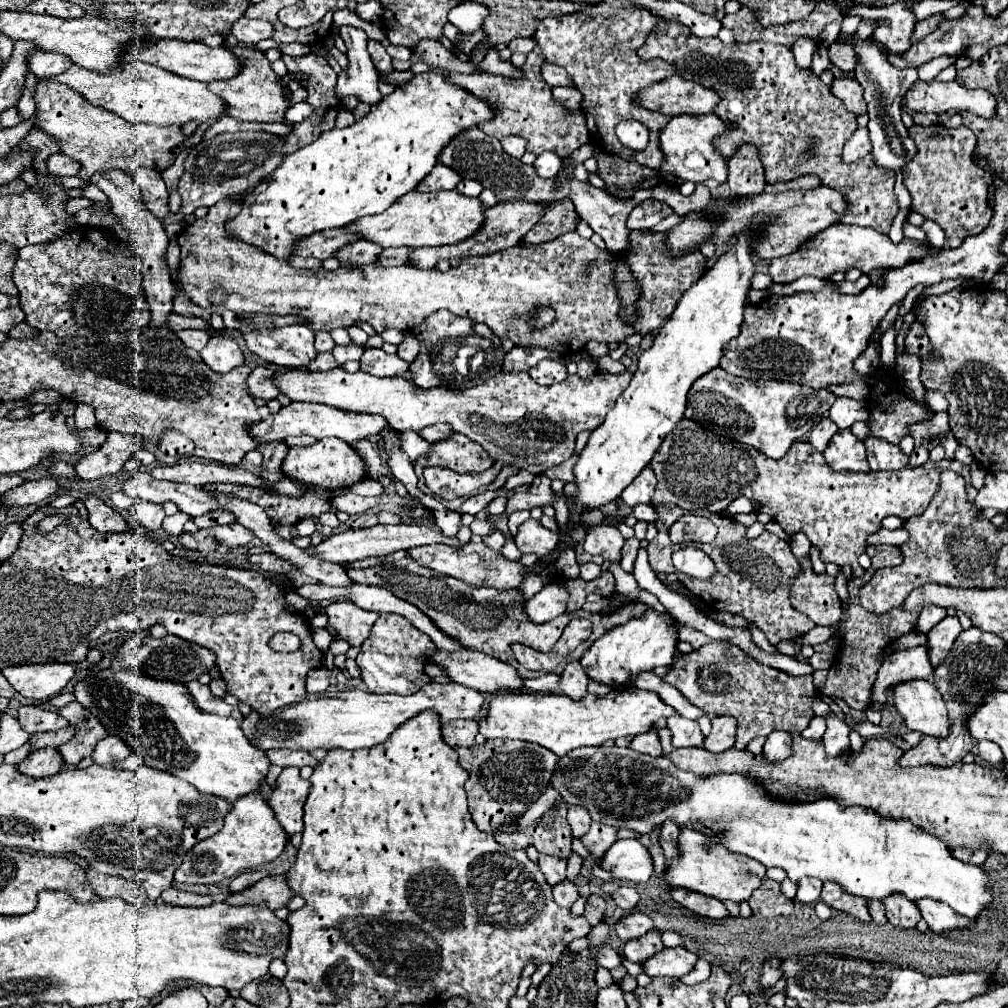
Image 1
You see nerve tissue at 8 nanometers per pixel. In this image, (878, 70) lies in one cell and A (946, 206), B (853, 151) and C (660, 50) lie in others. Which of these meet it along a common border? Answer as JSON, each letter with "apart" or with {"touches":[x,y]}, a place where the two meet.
{"A":{"touches":[915,146]},"B":{"touches":[869,139]},"C":{"touches":[879,167]}}

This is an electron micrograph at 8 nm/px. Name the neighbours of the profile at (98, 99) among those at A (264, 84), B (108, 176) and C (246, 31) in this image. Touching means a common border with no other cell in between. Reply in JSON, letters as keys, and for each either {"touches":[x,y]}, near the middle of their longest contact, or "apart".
{"A":{"touches":[220,98]},"B":"apart","C":"apart"}

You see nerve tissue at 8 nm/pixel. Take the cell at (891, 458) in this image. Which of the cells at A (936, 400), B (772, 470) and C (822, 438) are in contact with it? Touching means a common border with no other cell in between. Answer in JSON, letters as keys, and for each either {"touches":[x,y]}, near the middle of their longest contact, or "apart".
{"A":"apart","B":{"touches":[888,470]},"C":"apart"}

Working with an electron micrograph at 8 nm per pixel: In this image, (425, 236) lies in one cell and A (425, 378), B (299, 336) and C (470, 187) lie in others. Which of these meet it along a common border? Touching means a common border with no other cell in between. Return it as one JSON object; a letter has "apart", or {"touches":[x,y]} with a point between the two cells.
{"A":"apart","B":"apart","C":{"touches":[465,194]}}

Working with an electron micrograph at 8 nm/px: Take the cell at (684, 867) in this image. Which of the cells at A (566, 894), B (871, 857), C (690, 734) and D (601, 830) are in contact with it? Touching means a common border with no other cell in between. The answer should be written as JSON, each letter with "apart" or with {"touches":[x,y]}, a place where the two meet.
{"A":"apart","B":{"touches":[733,851]},"C":"apart","D":"apart"}

